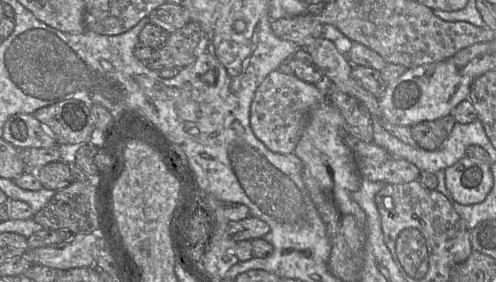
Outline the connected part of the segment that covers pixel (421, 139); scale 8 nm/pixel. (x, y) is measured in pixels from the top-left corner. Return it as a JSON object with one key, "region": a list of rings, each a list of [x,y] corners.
{"region":[[[449,114],[435,120],[416,123],[410,126],[410,133],[416,146],[432,151],[443,145],[455,123],[455,118]]]}

